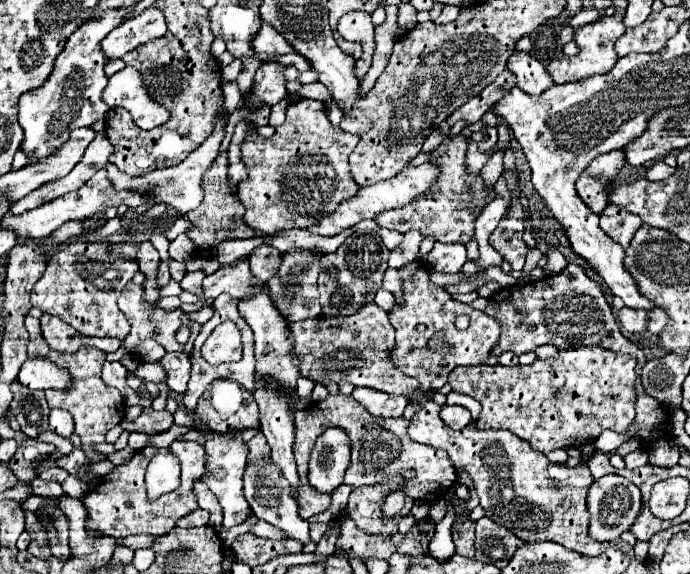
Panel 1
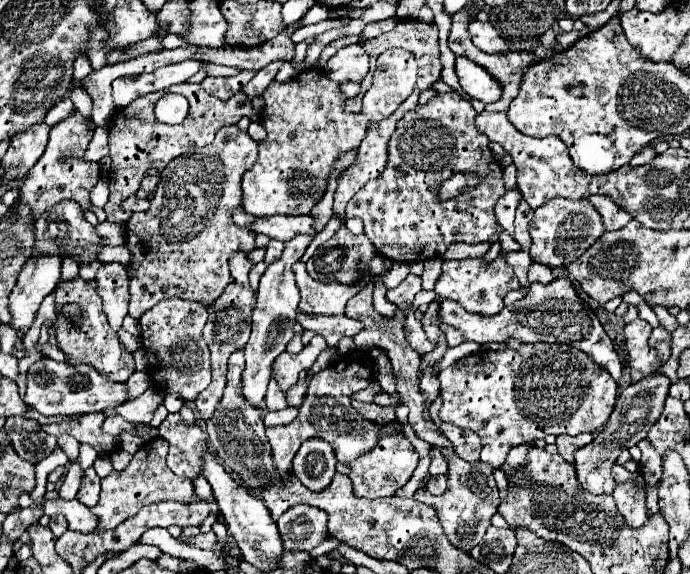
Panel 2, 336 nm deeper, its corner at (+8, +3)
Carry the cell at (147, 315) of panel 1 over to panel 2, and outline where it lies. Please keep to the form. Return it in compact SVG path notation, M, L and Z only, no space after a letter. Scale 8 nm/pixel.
M178 298L162 300L139 319L142 346L150 354L152 382L166 394L180 394L182 400L196 400L210 384L210 350L202 340L202 328L208 318L208 306Z

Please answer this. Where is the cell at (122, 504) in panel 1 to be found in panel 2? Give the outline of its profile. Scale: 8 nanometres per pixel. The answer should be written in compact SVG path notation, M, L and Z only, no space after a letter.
M154 438L146 442L132 458L130 466L122 472L110 472L102 480L102 492L98 504L92 508L92 512L98 516L100 526L96 532L104 530L114 530L118 524L122 524L126 518L134 516L142 506L160 502L160 500L176 500L182 504L192 502L194 496L194 486L188 478L178 478L168 466L166 466L166 454L168 454L168 444L162 438Z

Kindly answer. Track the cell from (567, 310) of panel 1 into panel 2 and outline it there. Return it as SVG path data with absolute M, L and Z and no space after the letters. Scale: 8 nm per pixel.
M556 278L548 286L532 284L528 294L522 300L514 302L512 306L506 306L502 312L494 316L480 316L480 314L464 310L458 302L444 300L440 304L440 320L458 328L466 340L478 342L478 344L504 342L508 338L518 338L520 342L568 344L586 352L596 364L606 368L606 372L610 372L614 380L620 380L620 374L622 374L622 364L618 360L612 340L608 338L602 324L598 322L598 316L576 294L572 282L566 278Z

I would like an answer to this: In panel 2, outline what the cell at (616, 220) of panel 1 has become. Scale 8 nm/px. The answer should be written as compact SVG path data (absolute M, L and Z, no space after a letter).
M596 194L596 196L590 196L588 200L594 204L594 208L596 208L596 210L600 212L600 216L604 218L606 230L620 230L620 228L624 228L624 226L632 220L630 212L626 212L624 208L620 208L620 206L618 206L614 200L610 200L608 196Z

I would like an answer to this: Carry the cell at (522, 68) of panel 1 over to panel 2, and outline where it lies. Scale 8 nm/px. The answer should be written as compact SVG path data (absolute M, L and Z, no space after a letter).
M472 20L468 24L468 32L472 36L472 42L484 50L484 52L508 52L506 42L500 38L500 34L488 24L488 22L480 22L480 20Z

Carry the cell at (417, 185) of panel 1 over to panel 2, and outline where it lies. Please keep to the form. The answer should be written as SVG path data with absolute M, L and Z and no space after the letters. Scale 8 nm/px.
M266 216L256 218L250 226L256 234L266 234L276 240L290 240L298 234L312 234L312 216Z

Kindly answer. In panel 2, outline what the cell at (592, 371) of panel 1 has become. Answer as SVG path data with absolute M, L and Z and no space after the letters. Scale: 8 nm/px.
M522 344L518 350L480 350L460 358L440 374L444 400L440 418L476 432L482 440L480 460L500 468L512 446L548 434L600 432L616 404L614 378L582 350L564 344Z

